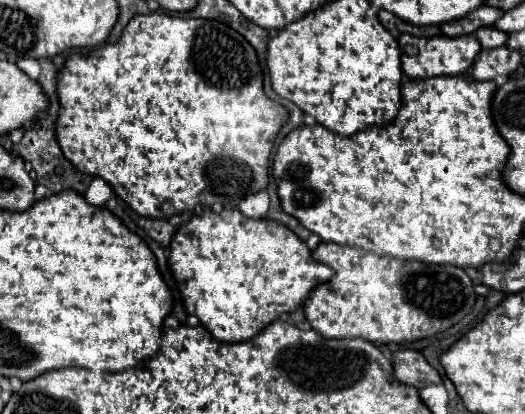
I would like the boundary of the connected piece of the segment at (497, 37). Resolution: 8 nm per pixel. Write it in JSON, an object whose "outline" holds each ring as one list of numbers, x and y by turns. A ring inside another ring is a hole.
{"outline":[[479,29,477,33,475,33,475,37,481,41,481,47,483,49,495,49,495,47,503,47,505,43,507,43,507,39,509,39,509,35,505,35,503,31,499,31,499,29]]}

